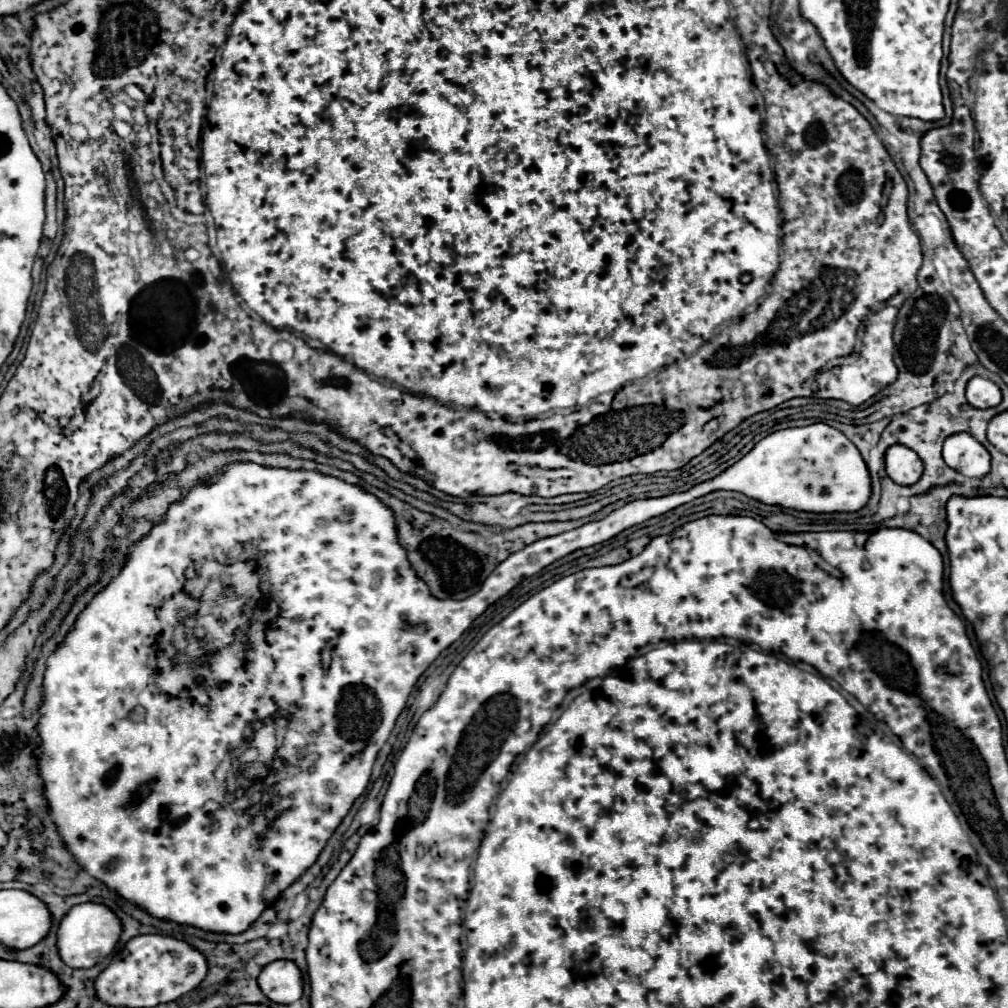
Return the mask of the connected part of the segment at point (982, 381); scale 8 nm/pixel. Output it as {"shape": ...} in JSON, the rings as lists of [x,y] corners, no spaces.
{"shape":[[[975,376],[967,384],[967,400],[971,406],[981,408],[981,410],[993,408],[1001,402],[1001,390],[995,382],[991,382],[983,376]]]}

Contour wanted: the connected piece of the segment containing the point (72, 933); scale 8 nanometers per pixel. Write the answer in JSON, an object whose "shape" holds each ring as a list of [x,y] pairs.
{"shape":[[[77,904],[73,906],[57,926],[57,950],[61,960],[71,968],[91,968],[111,954],[121,936],[121,922],[103,904]]]}

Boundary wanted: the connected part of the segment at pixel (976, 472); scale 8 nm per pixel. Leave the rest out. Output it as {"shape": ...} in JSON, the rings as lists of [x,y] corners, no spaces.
{"shape":[[[953,434],[943,444],[945,464],[967,478],[985,478],[991,470],[991,456],[983,444],[979,444],[971,434]]]}

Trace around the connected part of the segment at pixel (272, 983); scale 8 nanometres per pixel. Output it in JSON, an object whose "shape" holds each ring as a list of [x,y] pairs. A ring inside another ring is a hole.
{"shape":[[[275,960],[267,964],[261,970],[257,984],[261,992],[275,1004],[293,1004],[303,994],[301,972],[291,960]]]}

